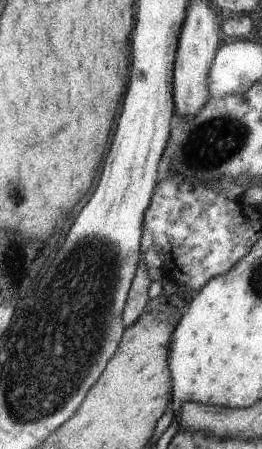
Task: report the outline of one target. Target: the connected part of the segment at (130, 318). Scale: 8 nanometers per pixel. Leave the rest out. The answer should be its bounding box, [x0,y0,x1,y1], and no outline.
[122,256,152,329]

